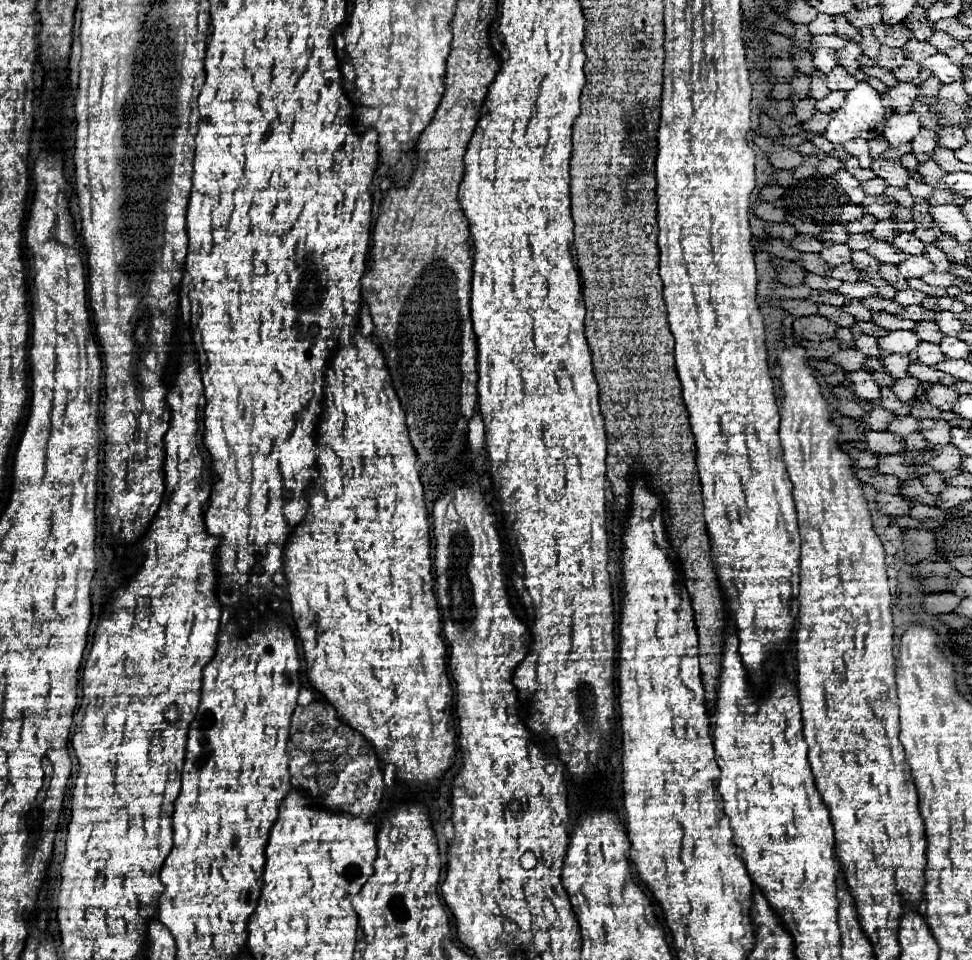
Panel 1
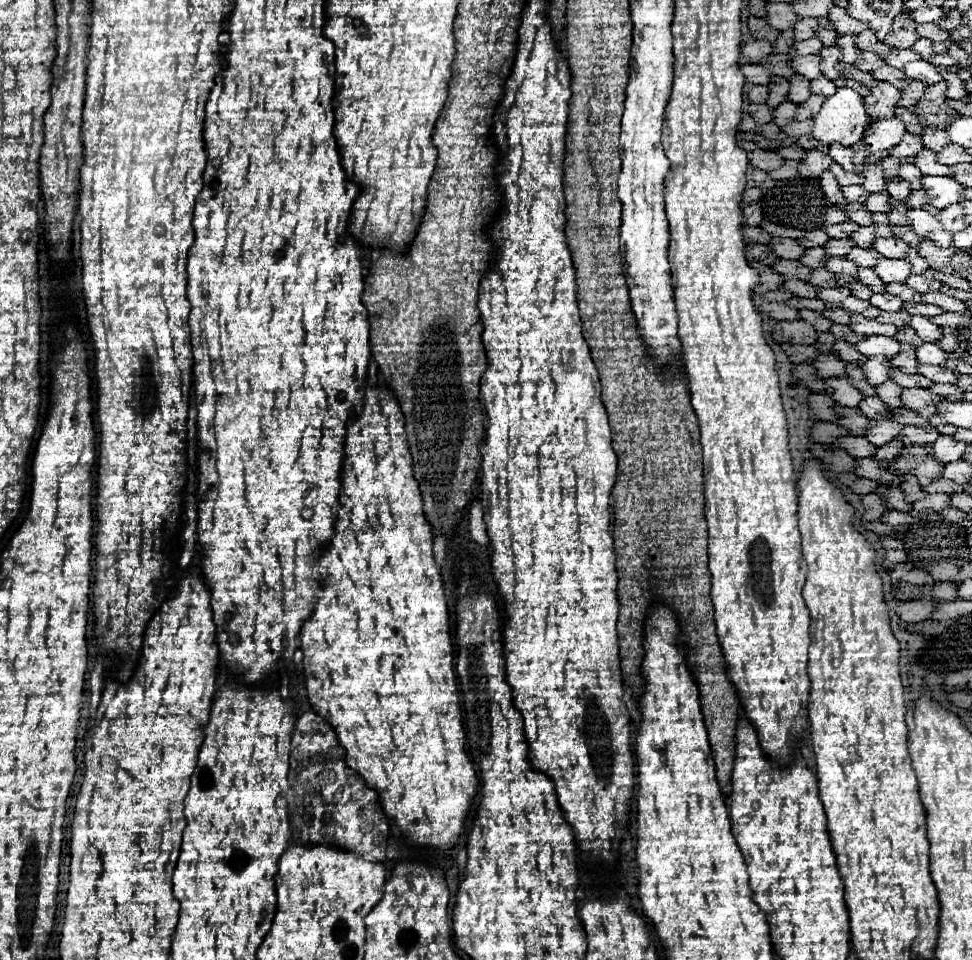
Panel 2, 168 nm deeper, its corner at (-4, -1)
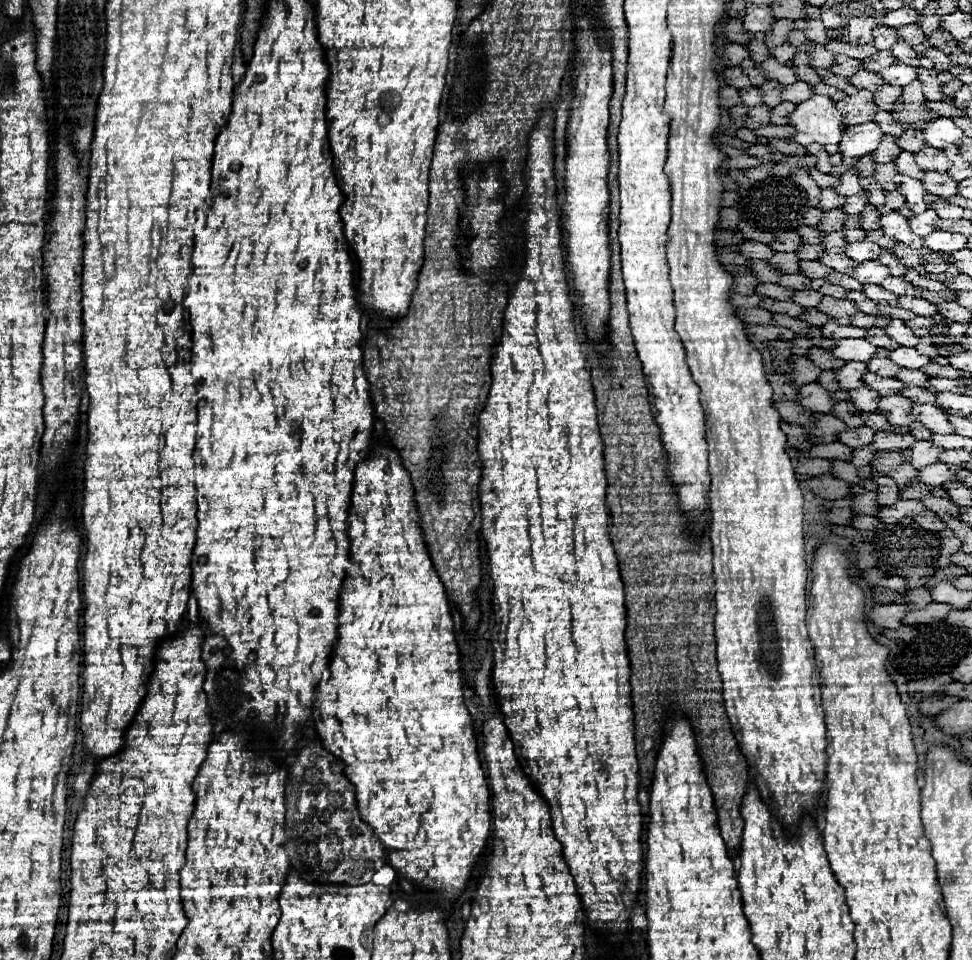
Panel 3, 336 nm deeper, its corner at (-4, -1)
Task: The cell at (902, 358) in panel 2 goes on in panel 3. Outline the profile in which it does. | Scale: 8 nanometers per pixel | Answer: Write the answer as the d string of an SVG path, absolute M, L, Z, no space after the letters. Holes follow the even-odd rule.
M878 348L878 354L872 356L872 360L868 360L866 364L868 364L870 372L874 372L874 374L878 374L882 378L892 378L900 370L898 364L888 360L888 350L882 350L882 348Z

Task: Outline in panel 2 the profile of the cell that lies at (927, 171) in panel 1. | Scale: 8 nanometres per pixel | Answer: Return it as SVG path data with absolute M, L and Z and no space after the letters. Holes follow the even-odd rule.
M902 164L900 170L898 170L898 176L900 176L902 180L908 180L910 186L912 186L914 190L918 190L918 188L920 188L920 180L922 180L924 174L920 172L920 168L918 168L916 164Z

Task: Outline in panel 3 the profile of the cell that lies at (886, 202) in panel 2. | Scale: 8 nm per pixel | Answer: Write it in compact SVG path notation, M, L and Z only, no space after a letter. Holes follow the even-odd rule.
M850 196L850 198L846 198L846 202L844 202L844 206L840 206L842 208L842 212L846 212L846 214L850 214L850 216L856 216L856 214L860 214L862 210L864 210L864 206L866 206L868 202L864 200L864 196Z

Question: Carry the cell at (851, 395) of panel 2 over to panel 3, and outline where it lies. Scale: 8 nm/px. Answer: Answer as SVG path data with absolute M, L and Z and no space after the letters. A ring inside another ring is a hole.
M812 382L808 386L802 386L798 390L798 394L800 394L800 400L796 400L796 402L810 412L826 412L828 414L832 410L834 402L832 402L830 394L822 386L818 388L816 382Z

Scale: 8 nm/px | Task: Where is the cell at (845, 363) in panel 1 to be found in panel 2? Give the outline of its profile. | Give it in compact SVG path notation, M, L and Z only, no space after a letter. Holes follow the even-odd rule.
M820 354L814 360L814 366L818 370L818 376L822 376L822 378L846 374L846 362L842 362L838 354Z

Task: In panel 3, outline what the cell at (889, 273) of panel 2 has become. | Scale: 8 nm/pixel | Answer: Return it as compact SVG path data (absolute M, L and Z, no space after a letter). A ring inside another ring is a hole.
M868 260L868 262L858 264L858 266L852 270L850 276L856 278L858 282L862 282L862 284L868 284L868 282L870 282L870 284L880 284L882 278L888 276L888 268L882 266L878 260Z

